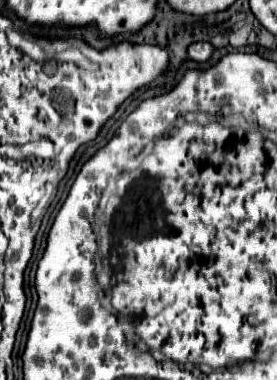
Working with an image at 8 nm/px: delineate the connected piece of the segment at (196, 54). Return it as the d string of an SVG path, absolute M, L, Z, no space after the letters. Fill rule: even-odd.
M199 41L199 43L189 45L187 53L189 53L189 59L193 59L193 61L197 61L197 63L205 63L205 61L211 57L211 53L213 53L213 45Z

